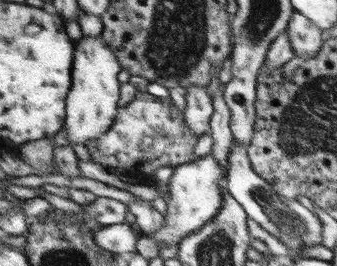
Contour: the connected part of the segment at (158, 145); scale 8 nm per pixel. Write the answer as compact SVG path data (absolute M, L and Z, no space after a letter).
M141 93L135 97L127 107L119 107L118 117L115 125L100 139L94 139L87 145L91 162L101 164L112 171L116 168L125 170L130 177L145 182L146 179L153 179L155 171L159 167L170 166L176 169L178 166L197 160L196 143L201 139L201 135L195 135L186 122L184 112L174 105L171 97L159 99L151 93Z

